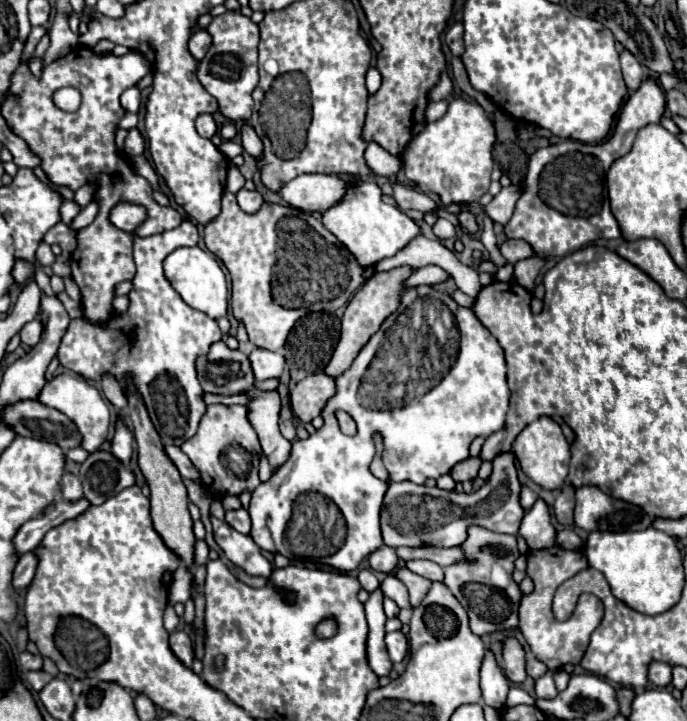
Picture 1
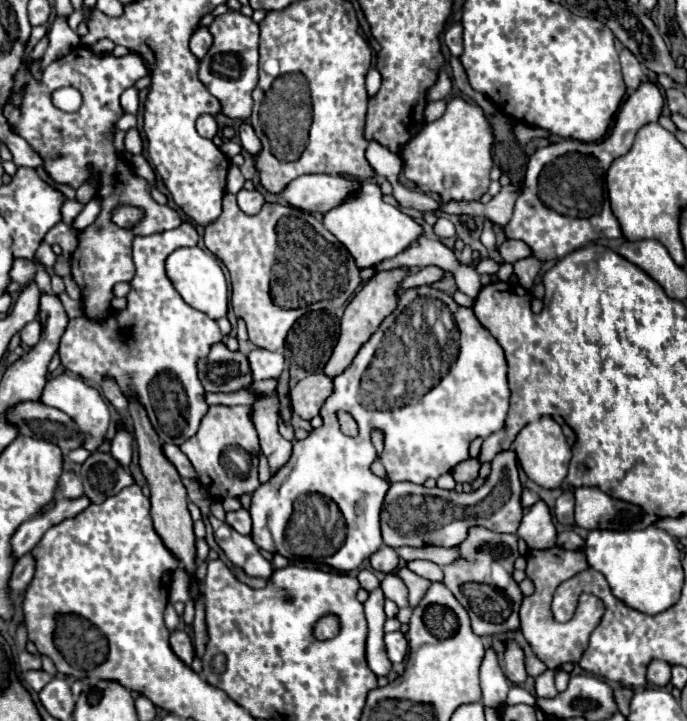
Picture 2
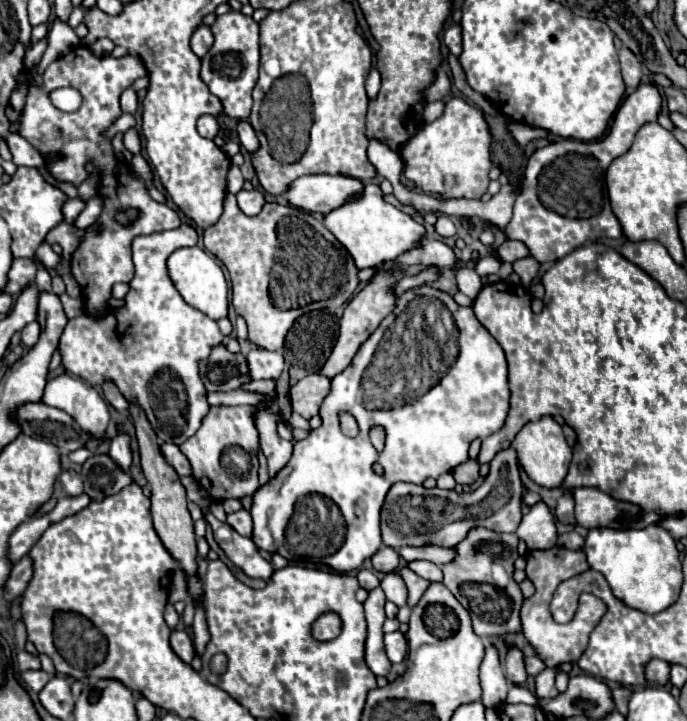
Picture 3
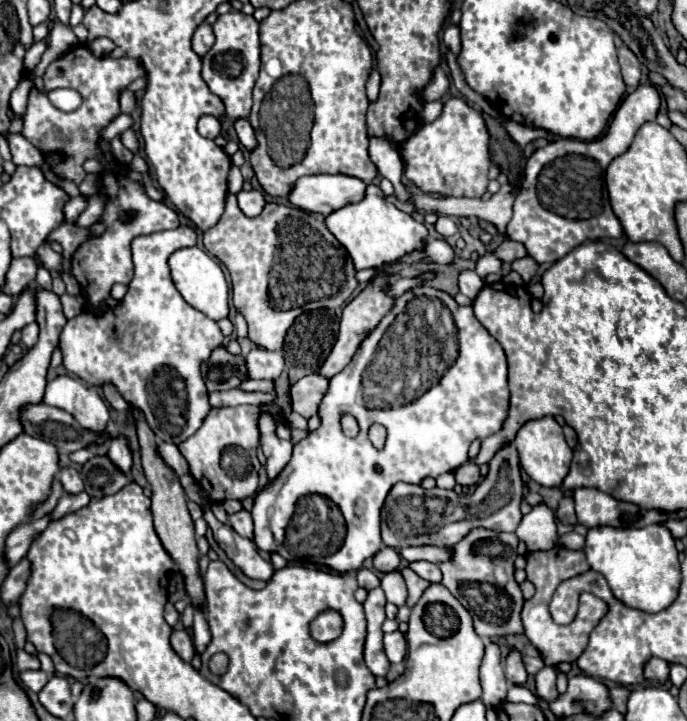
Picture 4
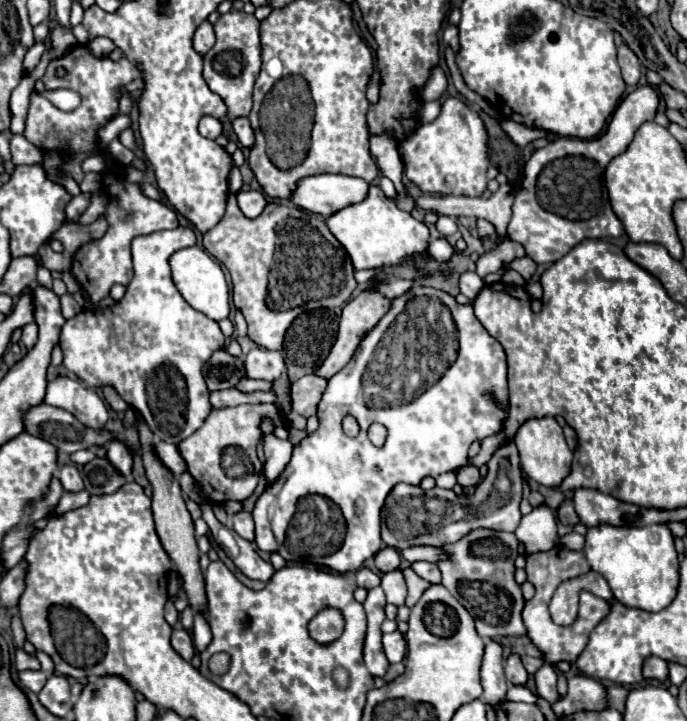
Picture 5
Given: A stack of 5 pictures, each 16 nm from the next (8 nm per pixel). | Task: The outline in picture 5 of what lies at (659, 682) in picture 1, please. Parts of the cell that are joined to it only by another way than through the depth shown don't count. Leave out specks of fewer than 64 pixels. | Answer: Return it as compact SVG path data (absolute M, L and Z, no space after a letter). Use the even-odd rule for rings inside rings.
M656 656L648 658L644 662L644 678L664 682L668 678L668 662L662 658L656 658Z

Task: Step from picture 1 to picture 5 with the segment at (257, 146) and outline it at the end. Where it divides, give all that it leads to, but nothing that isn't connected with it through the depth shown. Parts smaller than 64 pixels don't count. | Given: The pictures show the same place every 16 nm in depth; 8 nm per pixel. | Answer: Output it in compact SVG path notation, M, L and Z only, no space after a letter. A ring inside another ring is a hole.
M236 118L232 124L234 124L234 132L236 132L240 144L244 148L252 148L254 146L254 130L248 124L248 118Z

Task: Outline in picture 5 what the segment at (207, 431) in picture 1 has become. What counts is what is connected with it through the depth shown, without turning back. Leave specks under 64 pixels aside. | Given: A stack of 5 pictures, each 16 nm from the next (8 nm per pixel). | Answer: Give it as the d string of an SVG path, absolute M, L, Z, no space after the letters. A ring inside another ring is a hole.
M242 404L242 406L236 406L236 408L214 408L214 410L212 410L212 412L208 414L208 418L204 420L204 424L202 424L202 428L200 428L200 430L196 430L196 432L194 432L194 436L190 436L190 438L186 438L186 440L184 440L184 442L182 442L180 446L178 446L178 448L180 448L180 452L182 452L182 456L184 456L184 458L186 458L186 462L188 462L188 470L190 470L190 474L194 476L194 480L198 482L198 486L202 488L202 492L204 492L204 494L208 496L208 502L212 502L212 504L224 504L226 500L238 500L238 502L242 502L242 500L246 500L248 496L252 496L252 494L254 494L254 490L256 490L256 486L258 486L258 480L260 480L260 476L258 476L258 472L260 472L260 468L262 468L262 466L260 466L260 462L258 462L258 458L256 458L256 446L258 446L258 438L260 438L260 420L262 420L262 416L264 416L264 414L268 414L268 416L272 416L272 418L276 418L276 412L278 412L278 410L276 410L276 406L274 406L274 404L256 404L256 406L252 406L252 404ZM228 454L230 454L230 456L234 456L234 462L232 462L232 464L224 464L224 468L222 468L222 456L228 456Z

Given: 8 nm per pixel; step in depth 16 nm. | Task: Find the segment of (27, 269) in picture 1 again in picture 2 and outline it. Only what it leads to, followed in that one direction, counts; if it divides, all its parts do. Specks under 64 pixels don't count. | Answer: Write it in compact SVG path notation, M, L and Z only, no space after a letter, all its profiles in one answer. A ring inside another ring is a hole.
M16 260L14 266L12 266L12 284L8 286L8 292L16 292L18 288L26 286L28 282L34 280L34 274L36 274L36 264L30 262L30 260Z

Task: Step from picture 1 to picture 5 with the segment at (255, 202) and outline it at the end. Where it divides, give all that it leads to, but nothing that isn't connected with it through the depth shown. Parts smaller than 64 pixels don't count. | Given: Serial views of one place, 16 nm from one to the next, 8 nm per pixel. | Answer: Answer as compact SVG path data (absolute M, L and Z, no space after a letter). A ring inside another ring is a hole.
M240 190L236 196L238 196L238 206L240 206L240 210L242 210L244 216L248 216L248 218L256 218L256 216L264 210L264 206L266 206L266 198L264 198L264 194L258 192L258 190L250 190L250 192Z

